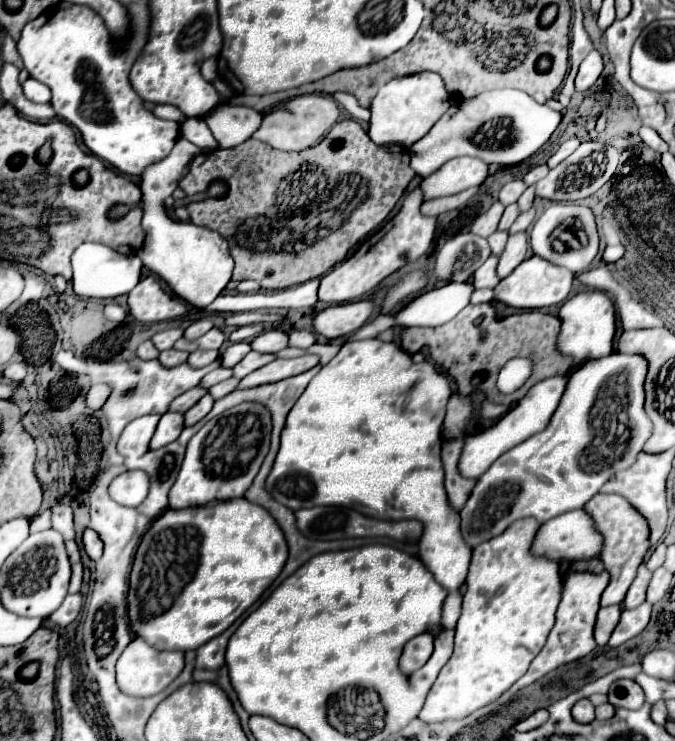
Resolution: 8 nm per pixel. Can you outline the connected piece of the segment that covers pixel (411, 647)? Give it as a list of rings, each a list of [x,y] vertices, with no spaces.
[[[420,633],[418,637],[410,639],[404,645],[404,653],[400,657],[400,669],[404,673],[412,673],[414,669],[420,669],[434,651],[434,635],[432,633]]]

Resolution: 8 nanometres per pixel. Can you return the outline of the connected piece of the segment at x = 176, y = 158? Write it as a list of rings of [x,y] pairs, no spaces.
[[[180,137],[170,151],[170,155],[154,165],[150,165],[142,173],[142,199],[144,199],[144,217],[142,217],[142,229],[146,233],[144,245],[140,249],[142,263],[160,275],[172,291],[192,303],[198,309],[208,307],[228,285],[234,269],[234,259],[228,249],[228,241],[220,237],[216,231],[192,225],[188,221],[172,221],[164,211],[164,199],[172,195],[172,191],[178,187],[180,179],[188,171],[188,163],[194,155],[198,155],[200,149]]]

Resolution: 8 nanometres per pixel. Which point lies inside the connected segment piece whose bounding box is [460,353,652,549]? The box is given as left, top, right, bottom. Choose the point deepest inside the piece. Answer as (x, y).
(556, 471)

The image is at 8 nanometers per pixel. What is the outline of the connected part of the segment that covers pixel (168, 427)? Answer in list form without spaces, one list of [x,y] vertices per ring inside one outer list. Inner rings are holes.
[[[164,413],[160,423],[158,423],[158,429],[152,437],[152,443],[150,443],[150,449],[160,449],[172,441],[176,441],[180,437],[184,429],[184,413]]]

